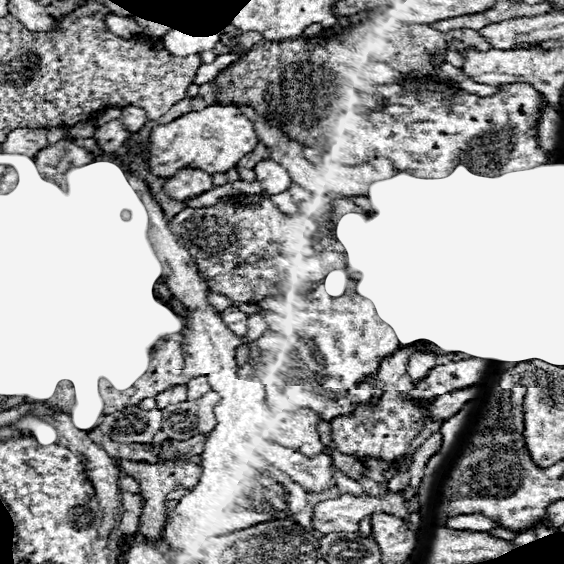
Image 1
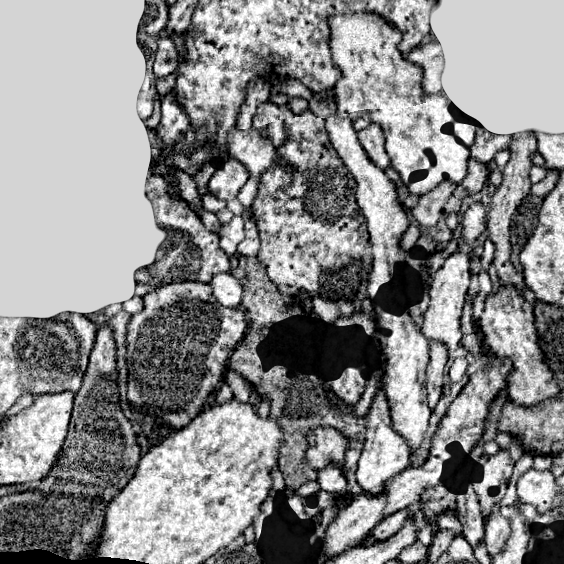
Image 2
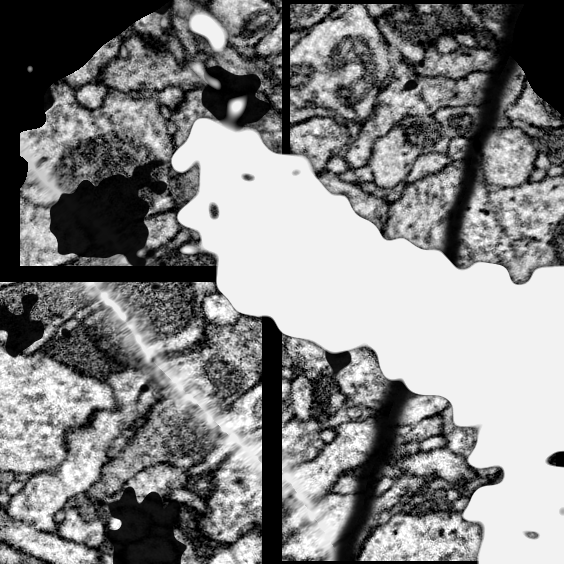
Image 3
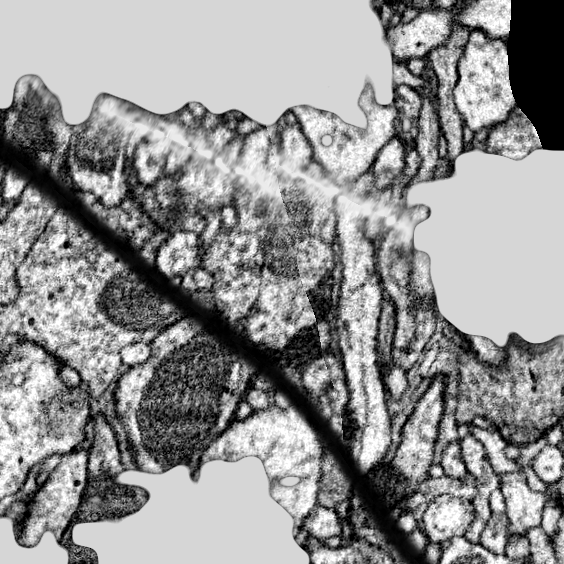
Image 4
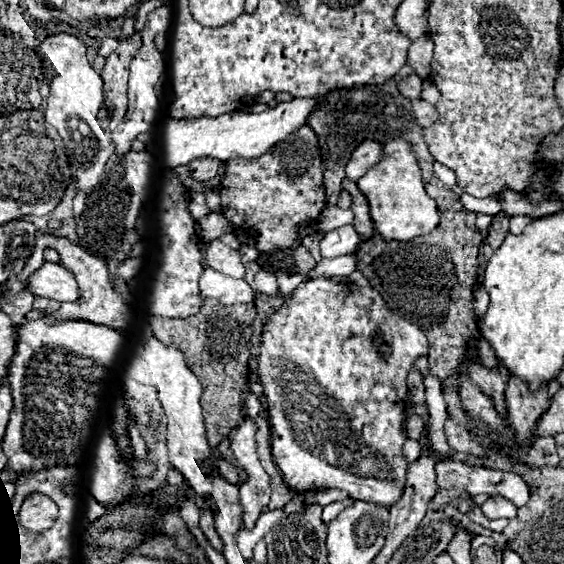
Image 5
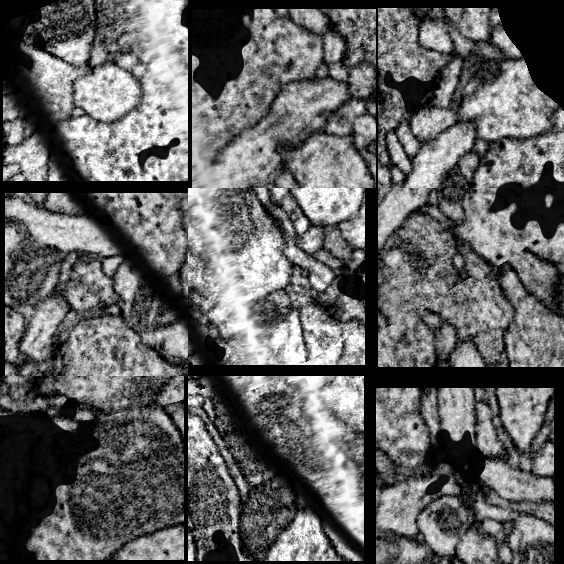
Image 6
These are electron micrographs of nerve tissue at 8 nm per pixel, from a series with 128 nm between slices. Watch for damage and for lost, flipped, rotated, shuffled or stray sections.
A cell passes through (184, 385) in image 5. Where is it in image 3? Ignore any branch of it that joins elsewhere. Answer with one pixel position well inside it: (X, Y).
(44, 494)

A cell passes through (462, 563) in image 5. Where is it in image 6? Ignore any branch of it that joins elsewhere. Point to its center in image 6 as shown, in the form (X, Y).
(490, 446)

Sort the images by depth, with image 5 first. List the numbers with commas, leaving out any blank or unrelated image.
5, 1, 6, 3, 2, 4

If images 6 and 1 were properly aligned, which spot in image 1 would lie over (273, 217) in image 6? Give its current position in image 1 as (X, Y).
(231, 193)

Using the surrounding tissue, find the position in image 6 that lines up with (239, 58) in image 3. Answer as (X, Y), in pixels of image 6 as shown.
(11, 351)

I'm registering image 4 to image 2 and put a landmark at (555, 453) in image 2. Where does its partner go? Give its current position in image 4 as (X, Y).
(541, 427)

